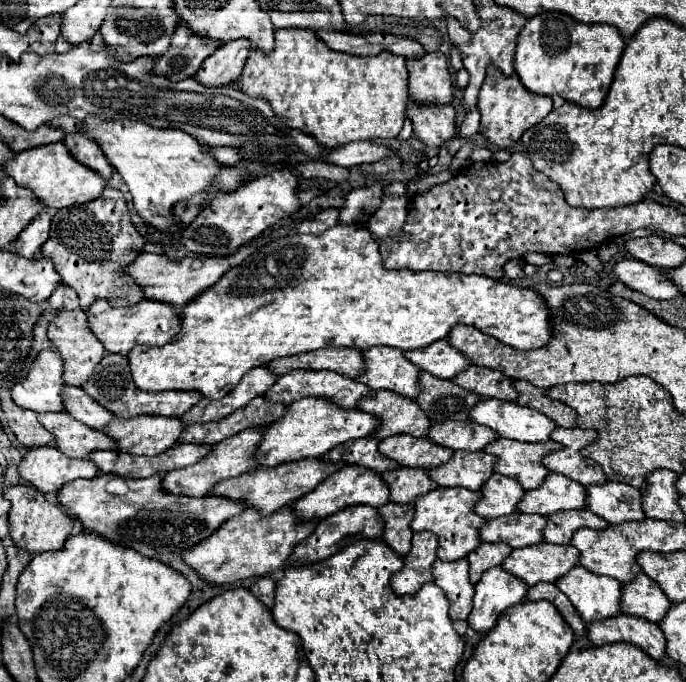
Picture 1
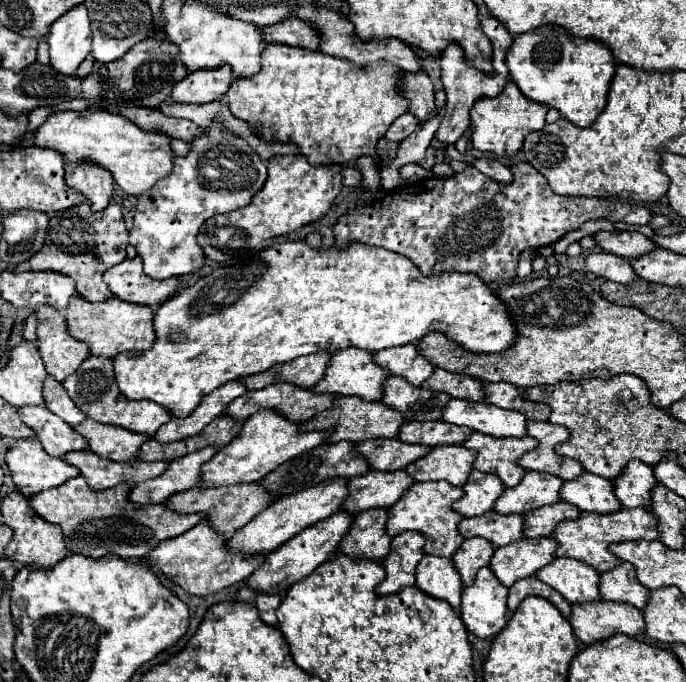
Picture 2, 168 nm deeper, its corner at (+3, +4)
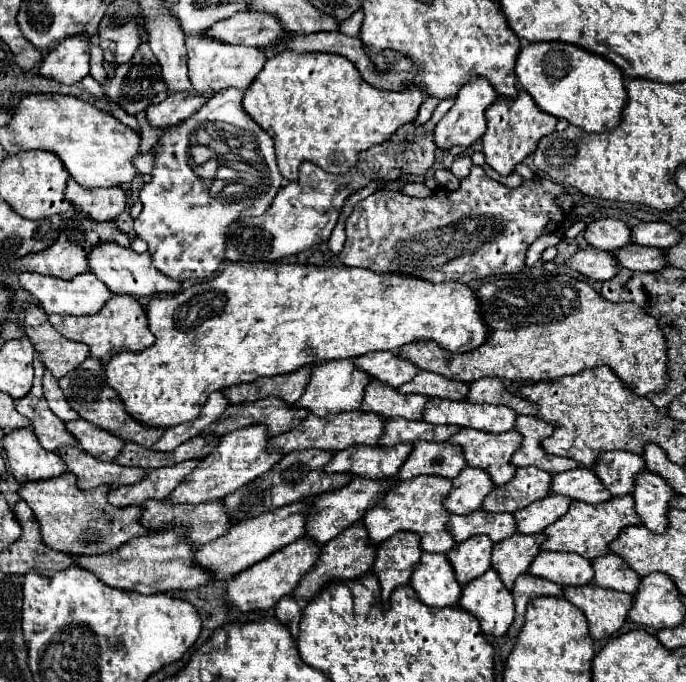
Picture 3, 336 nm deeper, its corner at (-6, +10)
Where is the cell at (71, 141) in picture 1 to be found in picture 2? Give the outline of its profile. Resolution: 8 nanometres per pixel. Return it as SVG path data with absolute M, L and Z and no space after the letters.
M66 163L66 183L80 191L90 203L92 211L102 211L112 199L114 179L110 171L104 167L96 167L94 163Z

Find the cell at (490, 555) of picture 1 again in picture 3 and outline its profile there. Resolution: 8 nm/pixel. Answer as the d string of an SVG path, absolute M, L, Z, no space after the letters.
M475 535L455 545L455 549L447 553L447 559L455 571L455 579L461 587L481 577L491 567L491 549L493 549L493 543L489 537Z

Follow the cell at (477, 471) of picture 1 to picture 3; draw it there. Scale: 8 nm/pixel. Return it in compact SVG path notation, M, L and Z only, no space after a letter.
M413 443L411 457L401 465L397 479L413 479L417 475L439 475L455 479L465 463L463 449L449 443Z

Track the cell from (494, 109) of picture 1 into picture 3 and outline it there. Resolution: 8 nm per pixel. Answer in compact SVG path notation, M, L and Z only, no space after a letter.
M519 91L519 95L513 101L499 97L487 109L485 115L487 115L487 131L483 135L483 155L487 165L493 167L503 177L513 173L515 167L537 149L539 139L553 133L557 127L553 115L545 115L541 109L537 109L535 101L525 91Z

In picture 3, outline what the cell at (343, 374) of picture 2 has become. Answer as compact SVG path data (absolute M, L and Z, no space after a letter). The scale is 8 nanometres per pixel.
M355 359L329 361L313 367L311 379L301 399L295 401L295 405L305 405L305 409L309 409L309 413L313 413L315 417L327 417L329 413L341 413L341 411L355 411L361 405L361 397L367 383L369 377L355 367Z

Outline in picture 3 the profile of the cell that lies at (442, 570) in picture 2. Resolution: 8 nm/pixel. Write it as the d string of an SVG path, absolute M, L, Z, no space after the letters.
M421 553L409 585L417 597L431 607L455 607L461 597L461 585L445 555Z

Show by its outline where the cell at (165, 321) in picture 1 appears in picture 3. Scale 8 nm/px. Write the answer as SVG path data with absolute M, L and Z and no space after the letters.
M113 295L111 301L91 317L73 317L73 315L49 315L49 323L67 339L85 343L89 347L91 357L99 361L109 361L115 353L121 351L143 351L153 345L153 333L145 323L145 309L137 303L135 297L129 295Z

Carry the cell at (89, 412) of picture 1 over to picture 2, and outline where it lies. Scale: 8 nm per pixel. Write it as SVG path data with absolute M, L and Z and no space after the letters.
M46 377L44 381L44 399L46 399L46 407L72 427L76 427L86 419L86 415L78 411L72 399L68 399L68 393L62 389L62 383L52 377Z

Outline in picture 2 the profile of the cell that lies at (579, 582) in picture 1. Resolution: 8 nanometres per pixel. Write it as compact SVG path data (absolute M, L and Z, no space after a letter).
M556 557L550 565L536 573L540 581L560 591L568 603L590 603L600 601L598 579L600 573L582 561L570 557Z

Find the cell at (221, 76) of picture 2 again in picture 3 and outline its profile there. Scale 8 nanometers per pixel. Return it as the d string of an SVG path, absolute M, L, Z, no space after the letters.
M187 93L169 95L159 105L149 105L149 109L145 109L145 117L149 125L157 129L171 127L171 125L177 125L179 121L185 121L189 115L201 109L201 105L207 99L209 99L207 95L187 95Z

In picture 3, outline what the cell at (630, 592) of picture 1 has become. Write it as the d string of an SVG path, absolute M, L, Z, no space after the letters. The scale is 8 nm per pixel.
M607 553L605 557L593 559L591 567L595 571L595 575L593 575L595 585L615 589L615 591L623 591L629 595L637 593L641 577L625 561L621 561L619 555Z

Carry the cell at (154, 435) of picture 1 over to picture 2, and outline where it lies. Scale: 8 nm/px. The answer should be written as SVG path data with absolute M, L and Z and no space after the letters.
M86 419L74 429L88 439L90 451L98 453L100 457L112 459L112 461L134 459L142 443L148 441L148 435L132 435L132 431L122 431L122 427L108 427L92 419Z

